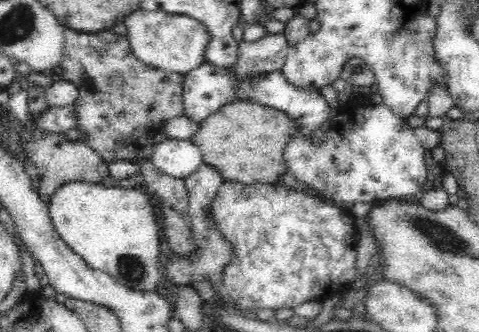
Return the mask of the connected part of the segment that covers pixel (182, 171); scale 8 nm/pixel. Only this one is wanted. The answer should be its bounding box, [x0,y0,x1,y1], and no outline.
[150,138,202,180]

